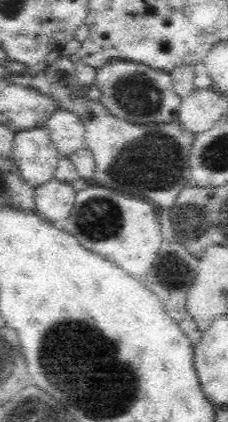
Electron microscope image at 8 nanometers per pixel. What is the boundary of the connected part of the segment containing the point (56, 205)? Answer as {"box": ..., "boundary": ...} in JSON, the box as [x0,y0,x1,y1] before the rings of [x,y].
{"box":[34,178,77,222],"boundary":[[[51,178],[41,188],[35,189],[34,205],[54,222],[63,221],[73,212],[77,193],[71,182]]]}

